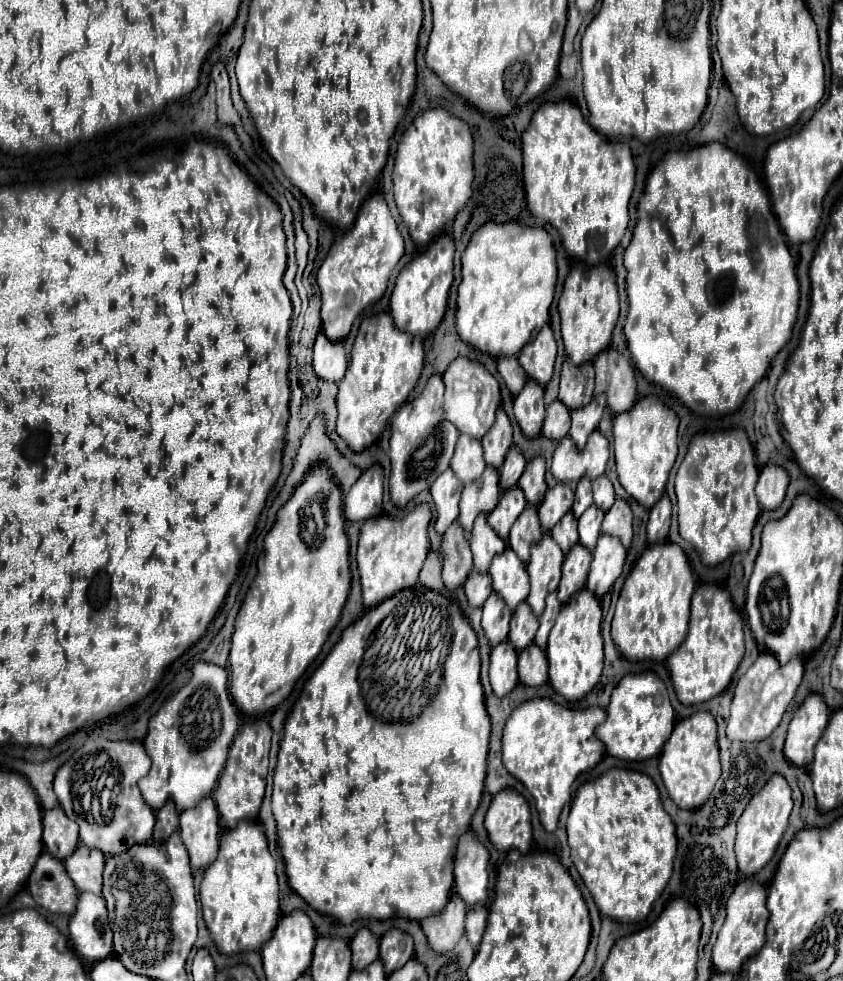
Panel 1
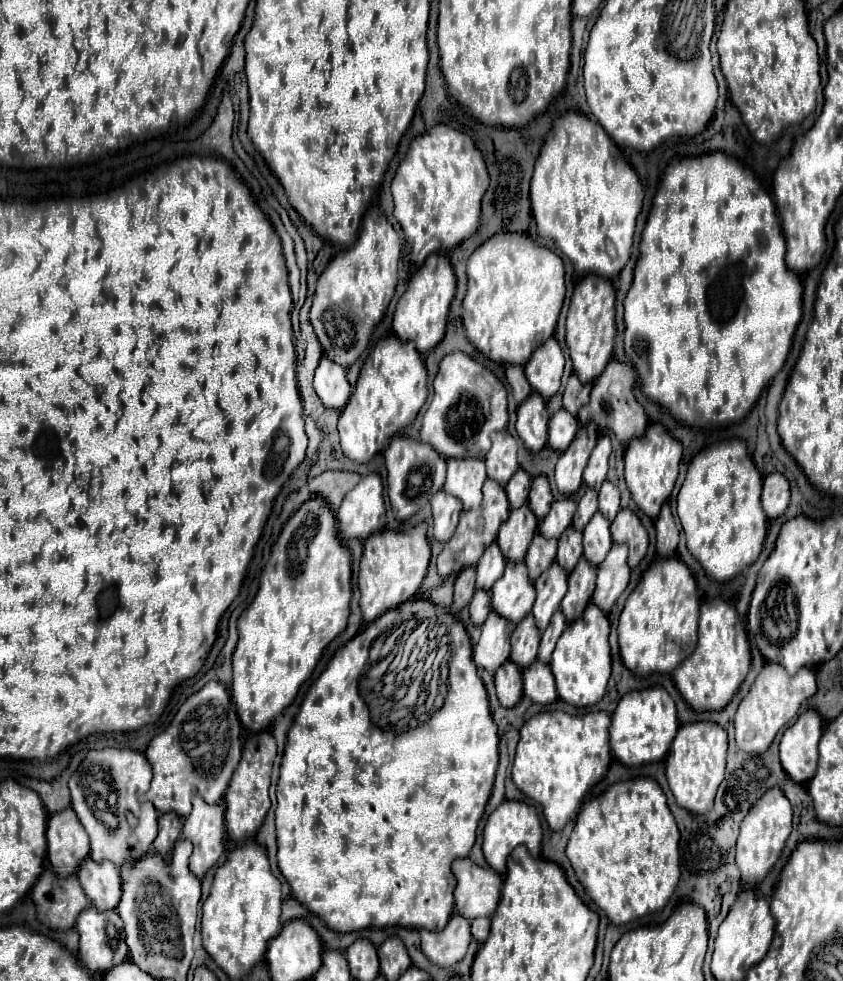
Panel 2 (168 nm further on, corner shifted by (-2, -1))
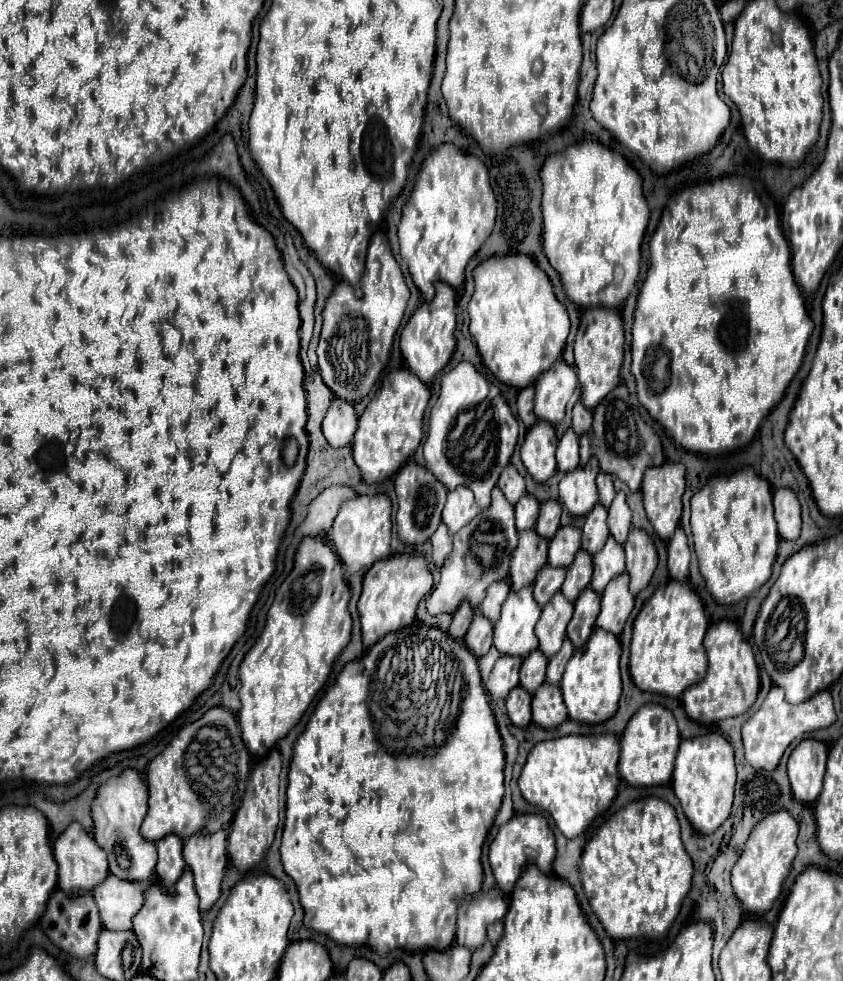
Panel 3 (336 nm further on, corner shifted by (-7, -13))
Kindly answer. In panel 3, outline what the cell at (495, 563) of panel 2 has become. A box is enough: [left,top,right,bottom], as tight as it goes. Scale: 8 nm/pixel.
[479,581,509,623]

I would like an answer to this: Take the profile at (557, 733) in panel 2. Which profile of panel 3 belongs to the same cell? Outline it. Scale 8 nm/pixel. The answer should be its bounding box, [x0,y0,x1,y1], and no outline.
[519,735,619,839]

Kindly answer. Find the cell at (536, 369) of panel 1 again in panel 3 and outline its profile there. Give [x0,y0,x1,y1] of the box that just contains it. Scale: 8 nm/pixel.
[535,359,577,425]

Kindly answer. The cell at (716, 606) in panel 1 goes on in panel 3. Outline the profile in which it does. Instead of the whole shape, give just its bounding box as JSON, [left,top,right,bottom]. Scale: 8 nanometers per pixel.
[681,621,759,725]

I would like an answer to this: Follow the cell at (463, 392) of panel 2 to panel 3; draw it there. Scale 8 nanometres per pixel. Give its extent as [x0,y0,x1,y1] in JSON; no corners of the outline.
[423,363,517,509]

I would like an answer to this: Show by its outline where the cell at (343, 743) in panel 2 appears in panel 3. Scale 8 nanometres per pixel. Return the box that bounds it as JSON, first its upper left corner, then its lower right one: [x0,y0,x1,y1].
[281,623,503,957]

